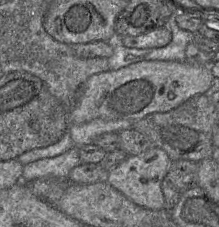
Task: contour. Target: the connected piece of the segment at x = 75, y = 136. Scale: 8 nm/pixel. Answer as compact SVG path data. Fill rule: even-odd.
M94 119L87 123L70 125L68 131L55 144L33 149L16 158L23 166L28 163L56 157L73 147L80 148L94 143L94 140L105 133L119 133L132 128L133 122L129 120Z

